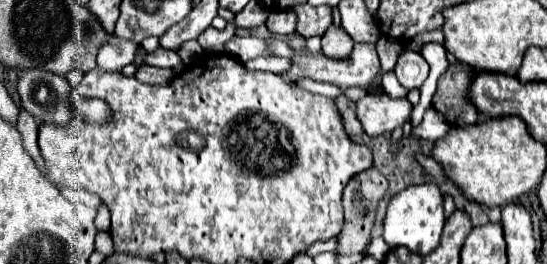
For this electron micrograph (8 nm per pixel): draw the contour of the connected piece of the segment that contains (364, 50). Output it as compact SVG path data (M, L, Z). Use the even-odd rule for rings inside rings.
M302 38L290 40L288 46L294 52L292 58L290 58L292 60L292 66L284 72L284 80L288 84L296 84L302 78L312 78L312 80L318 80L318 82L334 84L340 90L346 90L346 88L352 88L352 86L368 88L368 84L372 82L372 78L380 70L380 60L378 60L378 54L376 54L374 44L354 44L354 50L352 50L350 58L344 58L344 60L332 60L332 58L328 58L324 54L310 54L306 50L306 42Z

